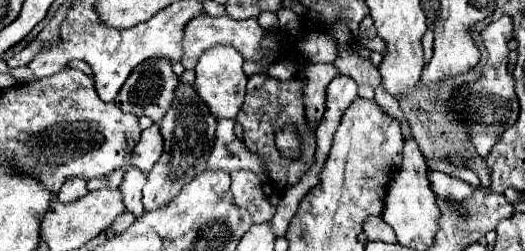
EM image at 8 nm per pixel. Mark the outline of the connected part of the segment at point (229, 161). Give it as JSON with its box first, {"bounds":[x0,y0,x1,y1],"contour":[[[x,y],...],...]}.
{"bounds":[206,120,264,176],"contour":[[[218,120],[216,128],[216,142],[206,160],[206,170],[252,170],[258,176],[264,176],[264,168],[258,156],[254,156],[236,136],[234,136],[234,122],[232,120]]]}

